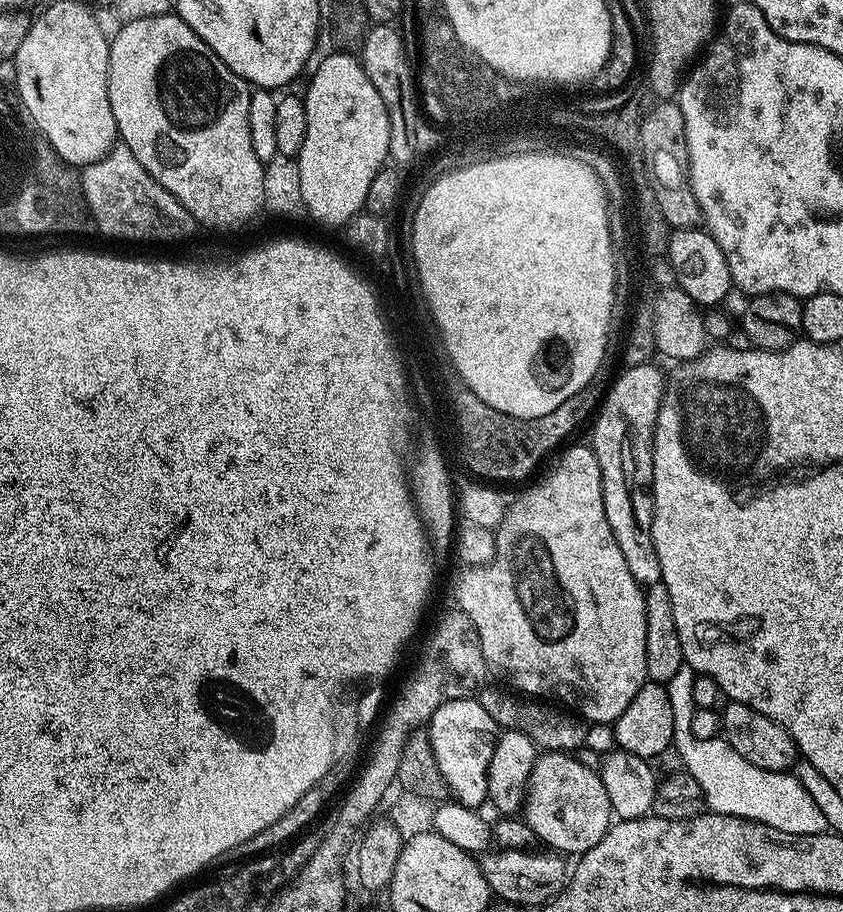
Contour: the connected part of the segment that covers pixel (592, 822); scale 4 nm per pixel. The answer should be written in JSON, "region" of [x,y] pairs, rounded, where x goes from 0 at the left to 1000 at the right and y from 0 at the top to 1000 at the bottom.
{"region":[[[647,823],[644,827],[637,828],[636,839],[631,842],[631,854],[624,865],[624,887],[626,886],[626,895],[624,894],[624,902],[631,910],[631,916],[637,922],[642,921],[642,927],[649,928],[651,931],[658,932],[664,936],[675,936],[674,934],[683,934],[682,936],[692,936],[699,934],[701,930],[706,929],[707,924],[713,921],[728,899],[728,891],[726,889],[726,880],[721,877],[719,871],[719,862],[712,856],[711,845],[696,842],[688,833],[682,833],[682,828],[675,827],[673,823]]]}

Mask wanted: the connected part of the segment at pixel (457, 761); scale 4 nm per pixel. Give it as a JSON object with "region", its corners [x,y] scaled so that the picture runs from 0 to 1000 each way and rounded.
{"region":[[[550,765],[555,768],[528,766],[524,772],[515,779],[510,793],[505,802],[512,815],[512,825],[517,827],[517,836],[523,839],[523,843],[529,846],[541,844],[541,857],[535,859],[534,866],[544,880],[554,886],[568,887],[569,880],[579,877],[579,841],[584,834],[584,828],[588,821],[591,810],[591,795],[586,787],[581,785],[569,773],[568,766]]]}

